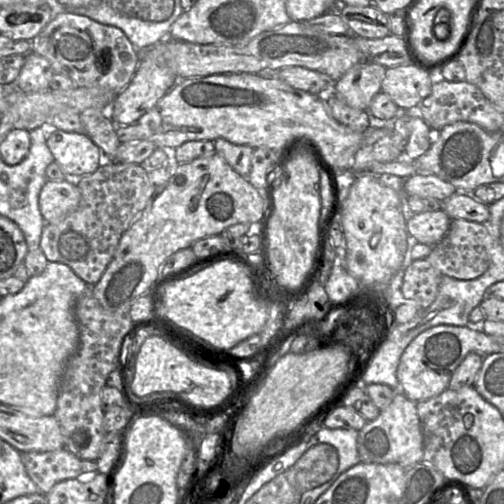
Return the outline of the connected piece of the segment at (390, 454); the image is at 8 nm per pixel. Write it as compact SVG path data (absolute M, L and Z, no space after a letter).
M395 391L391 403L380 410L375 420L367 421L359 431L357 449L363 463L396 463L407 469L423 461L423 442L423 431L416 403L409 400L401 391Z

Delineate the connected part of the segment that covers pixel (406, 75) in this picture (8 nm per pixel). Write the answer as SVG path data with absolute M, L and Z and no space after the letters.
M414 65L387 68L381 82L381 91L401 109L415 112L419 103L429 96L436 75L431 76Z

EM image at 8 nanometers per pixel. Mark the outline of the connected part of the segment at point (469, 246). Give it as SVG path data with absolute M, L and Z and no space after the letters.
M452 219L449 231L441 242L433 246L431 253L423 259L414 260L406 269L401 287L403 297L416 301L422 309L428 308L436 299L442 276L447 275L458 280L478 278L490 265L491 248L492 237L482 223L465 219Z

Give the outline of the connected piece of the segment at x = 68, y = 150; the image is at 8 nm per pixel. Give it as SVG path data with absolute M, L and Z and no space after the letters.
M56 130L47 138L47 146L70 179L94 173L103 162L101 149L85 132Z

